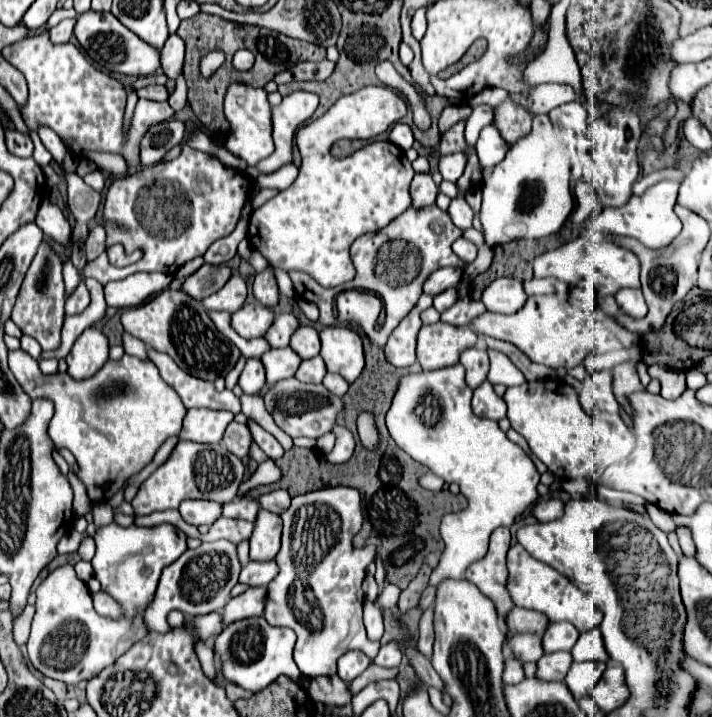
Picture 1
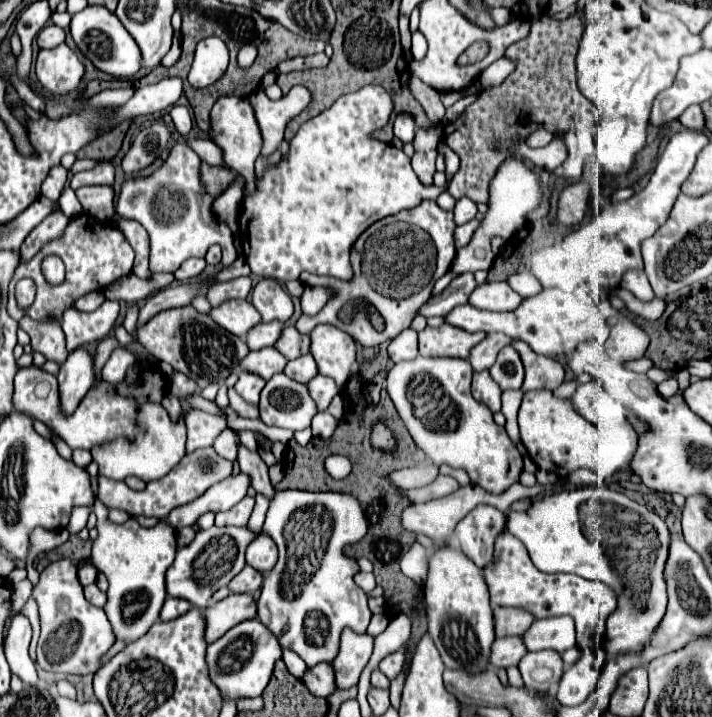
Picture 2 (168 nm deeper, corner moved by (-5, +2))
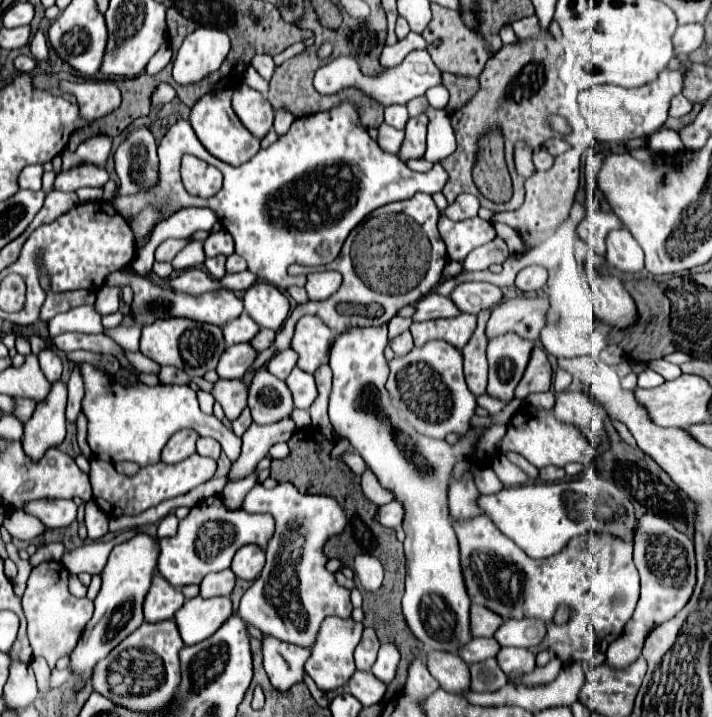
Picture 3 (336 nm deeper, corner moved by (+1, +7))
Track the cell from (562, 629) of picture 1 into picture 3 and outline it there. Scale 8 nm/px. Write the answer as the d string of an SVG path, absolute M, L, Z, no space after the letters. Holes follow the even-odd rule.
M509 619L503 621L495 635L501 647L531 647L545 639L545 625L535 619Z

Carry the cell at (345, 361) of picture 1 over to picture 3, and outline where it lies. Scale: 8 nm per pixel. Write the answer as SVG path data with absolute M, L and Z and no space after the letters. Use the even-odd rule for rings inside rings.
M301 317L295 325L295 335L291 339L291 349L299 355L297 367L313 373L319 365L327 363L333 341L335 333L319 317Z

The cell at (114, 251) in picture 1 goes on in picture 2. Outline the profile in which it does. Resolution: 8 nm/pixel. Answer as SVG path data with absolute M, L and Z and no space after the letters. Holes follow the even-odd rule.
M79 214L77 218L71 218L65 234L59 240L53 240L47 246L43 246L27 264L21 264L15 270L17 282L21 278L31 278L35 282L37 296L35 296L35 302L29 308L21 308L17 304L17 298L15 298L15 284L9 284L9 292L11 292L11 296L9 296L9 314L17 322L23 316L31 316L35 320L41 320L41 318L51 314L55 318L61 318L63 310L73 300L77 300L79 296L87 294L89 290L103 290L105 286L109 286L117 278L123 278L123 276L131 274L133 256L135 256L133 248L123 238L119 228L115 228L113 224L103 224L103 222L87 222L87 214ZM51 254L59 256L65 262L65 280L63 280L63 284L49 284L43 276L41 262L43 262L45 256L51 256Z

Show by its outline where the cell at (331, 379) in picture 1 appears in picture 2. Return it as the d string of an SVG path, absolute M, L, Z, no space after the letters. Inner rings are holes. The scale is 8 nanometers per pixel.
M315 376L307 386L309 386L309 392L311 392L313 400L317 402L319 410L327 410L333 396L337 396L341 392L341 388L335 384L335 380L327 378L327 376Z

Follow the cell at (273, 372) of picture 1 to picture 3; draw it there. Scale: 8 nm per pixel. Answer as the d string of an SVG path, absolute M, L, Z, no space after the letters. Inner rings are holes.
M249 343L227 347L215 371L219 379L241 379L247 367L255 361L255 357L257 357L257 351Z

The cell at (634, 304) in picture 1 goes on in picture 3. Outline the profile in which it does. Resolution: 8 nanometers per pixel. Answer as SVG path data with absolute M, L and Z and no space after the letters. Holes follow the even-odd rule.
M615 229L607 233L607 261L623 273L639 273L643 269L643 249L637 245L629 229Z

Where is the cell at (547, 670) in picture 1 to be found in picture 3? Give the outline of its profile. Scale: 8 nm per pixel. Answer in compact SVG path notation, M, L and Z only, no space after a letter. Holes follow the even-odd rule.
M503 647L497 653L497 665L505 675L511 679L523 673L531 673L535 669L535 655L527 649L517 649L517 647Z

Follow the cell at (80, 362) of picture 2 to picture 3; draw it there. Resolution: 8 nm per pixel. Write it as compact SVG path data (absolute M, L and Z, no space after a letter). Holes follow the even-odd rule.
M53 383L45 401L37 403L33 417L23 425L23 451L31 461L39 461L47 449L59 447L65 439L67 385Z

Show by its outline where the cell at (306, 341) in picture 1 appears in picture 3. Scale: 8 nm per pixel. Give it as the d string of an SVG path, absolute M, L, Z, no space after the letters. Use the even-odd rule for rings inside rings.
M261 329L261 331L253 337L251 347L253 347L255 351L263 351L263 349L267 349L267 347L273 343L273 339L275 339L275 331L271 331L271 329Z

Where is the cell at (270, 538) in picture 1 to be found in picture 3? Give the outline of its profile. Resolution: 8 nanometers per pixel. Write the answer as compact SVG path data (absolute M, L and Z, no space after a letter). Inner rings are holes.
M245 545L245 547L241 547L235 553L231 571L235 573L237 579L253 581L253 579L259 577L263 565L265 565L265 553L263 553L263 549L259 549L257 545Z

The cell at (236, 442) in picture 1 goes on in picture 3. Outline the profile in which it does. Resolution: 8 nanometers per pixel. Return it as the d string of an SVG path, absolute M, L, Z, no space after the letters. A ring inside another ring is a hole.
M199 437L197 439L197 453L211 457L211 459L217 459L221 453L221 445L211 437Z

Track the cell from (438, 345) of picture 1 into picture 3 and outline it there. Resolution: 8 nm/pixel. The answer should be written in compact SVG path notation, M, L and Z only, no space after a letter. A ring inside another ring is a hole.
M463 313L463 315L451 317L451 319L433 319L433 321L425 321L425 323L413 323L411 335L413 335L417 347L421 347L433 339L443 339L443 341L449 341L453 347L463 349L475 331L475 323L477 323L475 315Z

